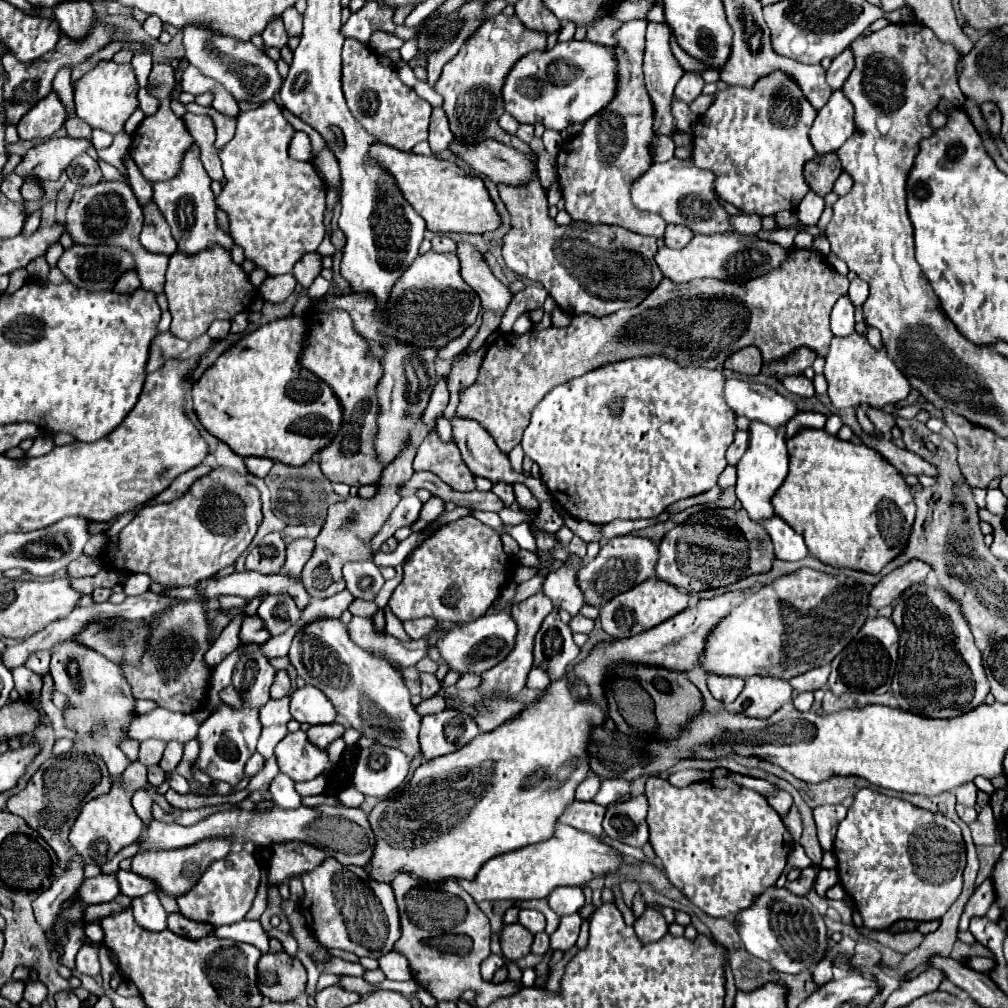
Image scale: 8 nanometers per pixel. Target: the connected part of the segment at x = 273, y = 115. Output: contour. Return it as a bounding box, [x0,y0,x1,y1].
[216,102,326,276]

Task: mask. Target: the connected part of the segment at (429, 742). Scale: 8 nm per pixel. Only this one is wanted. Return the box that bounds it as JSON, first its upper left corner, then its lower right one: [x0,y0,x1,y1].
[420,708,480,760]

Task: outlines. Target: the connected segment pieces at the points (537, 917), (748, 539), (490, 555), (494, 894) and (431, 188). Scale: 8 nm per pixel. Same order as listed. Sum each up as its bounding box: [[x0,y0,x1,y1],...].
[[518,910,546,934],[656,510,774,592],[390,516,516,622],[458,824,622,900],[368,144,500,234]]

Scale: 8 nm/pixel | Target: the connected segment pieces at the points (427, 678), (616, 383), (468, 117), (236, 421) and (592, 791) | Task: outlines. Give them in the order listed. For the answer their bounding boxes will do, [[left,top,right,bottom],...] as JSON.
[[420,672,440,700],[522,356,736,524],[436,14,548,152],[192,318,342,466],[576,774,600,800]]

